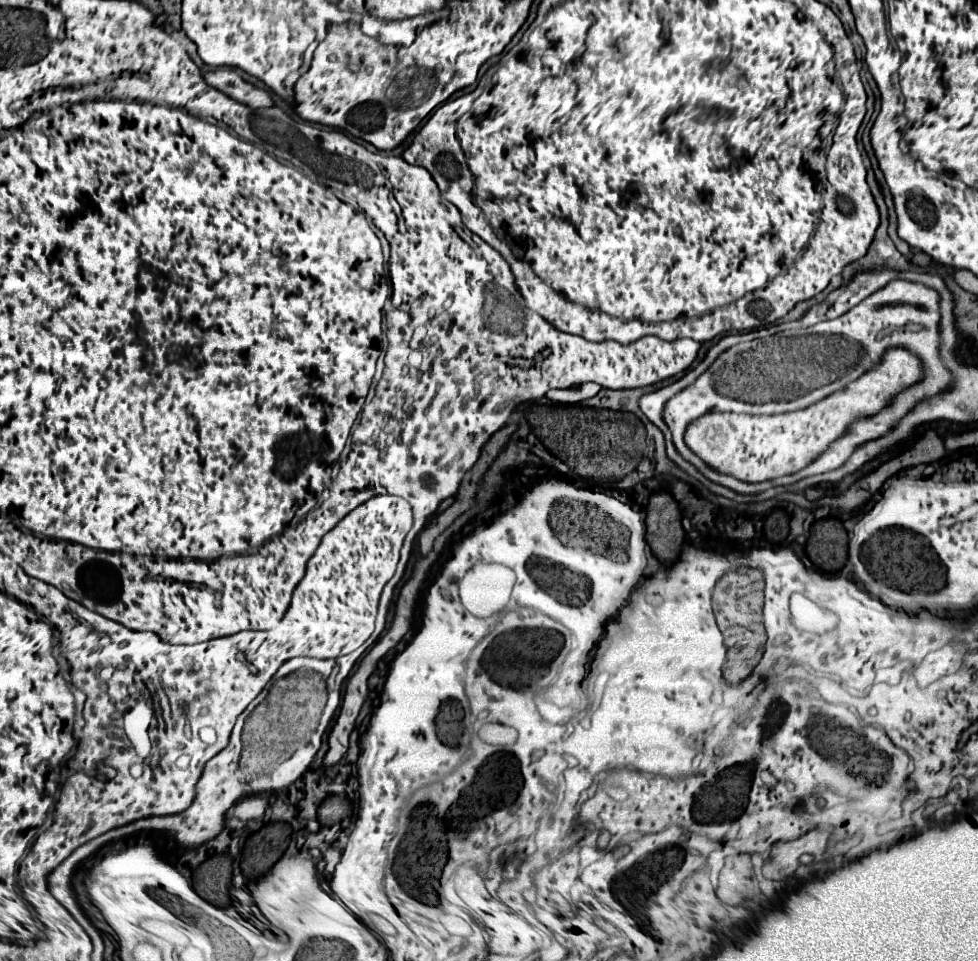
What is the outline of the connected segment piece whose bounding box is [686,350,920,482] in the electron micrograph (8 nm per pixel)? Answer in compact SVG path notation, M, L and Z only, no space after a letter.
M892 350L888 352L888 356L868 374L864 374L860 380L856 380L856 384L848 386L846 390L840 390L832 396L828 396L828 400L816 402L814 406L806 408L806 410L798 410L798 412L790 412L790 414L778 414L778 416L746 416L746 414L706 414L704 418L698 418L696 422L692 422L686 430L686 442L688 446L710 466L720 468L724 472L736 474L742 480L750 480L756 482L756 474L780 474L780 470L788 470L788 458L798 462L798 468L804 468L806 464L810 464L832 440L836 440L836 436L842 436L844 430L848 428L848 424L856 418L856 416L870 416L874 412L878 412L882 406L886 406L886 402L900 390L910 386L914 380L920 378L920 364L914 356L910 356L904 350Z

